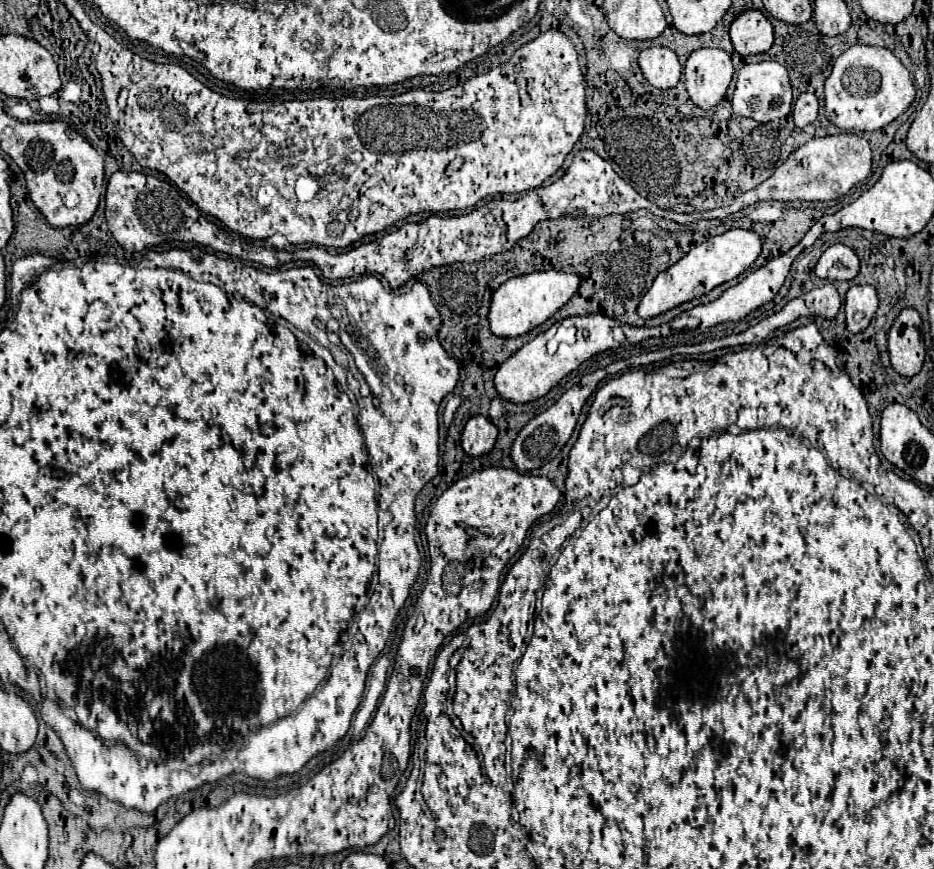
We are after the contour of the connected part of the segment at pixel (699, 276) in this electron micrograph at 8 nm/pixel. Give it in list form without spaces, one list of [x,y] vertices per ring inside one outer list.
[[[731,229],[723,235],[715,235],[707,239],[701,245],[695,245],[683,259],[679,259],[675,265],[671,265],[667,271],[661,271],[651,289],[645,293],[645,297],[637,305],[637,313],[643,319],[657,317],[685,301],[691,301],[699,295],[709,293],[713,287],[731,281],[739,277],[747,267],[753,265],[753,261],[761,253],[761,239],[757,233],[747,229]]]

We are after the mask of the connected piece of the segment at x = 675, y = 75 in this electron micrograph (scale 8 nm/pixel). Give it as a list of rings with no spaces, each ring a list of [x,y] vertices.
[[[649,47],[639,55],[639,67],[645,79],[657,89],[669,89],[679,83],[681,65],[677,55],[667,47]]]

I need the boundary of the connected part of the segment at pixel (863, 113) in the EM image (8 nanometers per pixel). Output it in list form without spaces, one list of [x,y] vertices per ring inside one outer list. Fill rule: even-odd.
[[[853,45],[837,57],[825,81],[825,117],[843,131],[877,131],[905,113],[915,101],[915,87],[907,67],[883,47]]]

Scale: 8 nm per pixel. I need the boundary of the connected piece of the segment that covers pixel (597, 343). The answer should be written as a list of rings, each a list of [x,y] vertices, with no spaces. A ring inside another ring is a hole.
[[[601,313],[585,315],[585,317],[573,317],[573,325],[577,329],[577,341],[575,341],[575,345],[561,345],[557,349],[557,353],[549,355],[545,345],[549,341],[549,333],[551,331],[545,331],[545,333],[537,335],[533,341],[529,341],[527,345],[523,345],[515,355],[511,355],[499,367],[499,371],[495,373],[495,389],[497,389],[497,393],[503,399],[511,401],[511,403],[529,403],[533,399],[543,397],[567,373],[571,373],[573,369],[577,369],[583,361],[587,361],[595,353],[619,347],[619,343],[613,339],[613,331],[611,331],[617,325],[617,321],[611,319],[611,317],[603,317]],[[585,331],[587,331],[587,337],[583,335]]]

